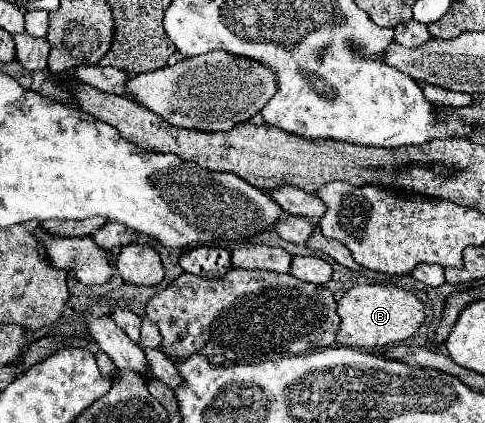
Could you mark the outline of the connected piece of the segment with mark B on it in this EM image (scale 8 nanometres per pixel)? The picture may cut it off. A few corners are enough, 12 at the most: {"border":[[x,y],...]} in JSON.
{"border":[[353,286],[337,302],[337,344],[409,338],[423,304],[399,286]]}

